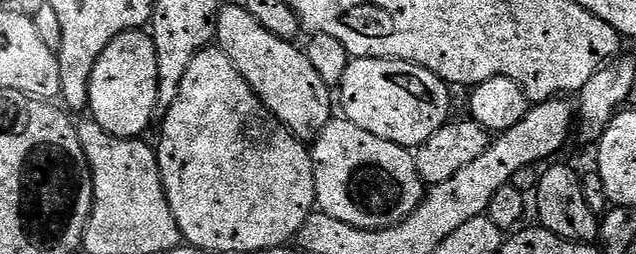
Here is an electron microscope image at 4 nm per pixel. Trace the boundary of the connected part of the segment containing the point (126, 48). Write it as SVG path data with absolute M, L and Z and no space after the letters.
M143 32L117 33L98 49L91 65L91 81L87 84L90 119L118 136L142 137L151 120L160 53L156 41L148 33L147 36Z

